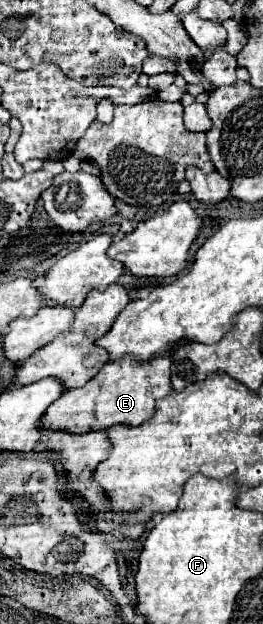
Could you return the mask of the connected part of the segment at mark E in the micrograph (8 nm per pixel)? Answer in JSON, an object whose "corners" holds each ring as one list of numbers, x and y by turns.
{"corners":[[169,352,149,358,147,362,123,356,121,360,107,362,97,376,93,376,85,386,65,390,59,400,55,400,43,420,43,428,69,430,69,432,89,432,99,428,109,428,115,424,139,426,155,414,157,400,171,394,171,360]]}

